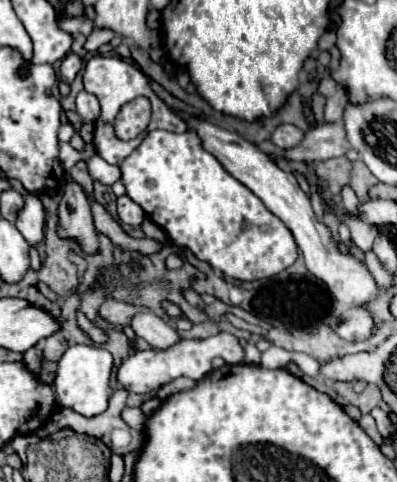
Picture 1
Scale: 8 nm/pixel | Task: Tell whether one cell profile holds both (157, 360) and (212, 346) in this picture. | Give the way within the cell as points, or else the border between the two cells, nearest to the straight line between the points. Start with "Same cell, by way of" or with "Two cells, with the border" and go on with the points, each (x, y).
Same cell, by way of (174, 353)

